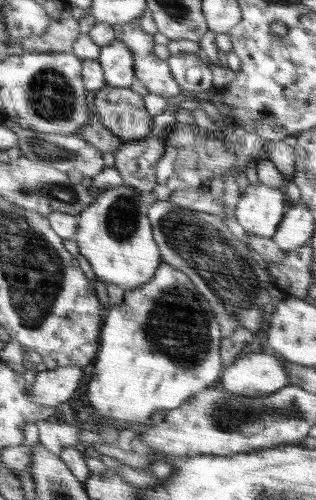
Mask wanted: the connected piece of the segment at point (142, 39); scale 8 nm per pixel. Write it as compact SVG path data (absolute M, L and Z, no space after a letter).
M140 21L114 24L115 37L122 40L132 51L134 77L140 79L150 94L172 99L180 93L180 86L174 81L167 60L154 54L153 36L142 31Z

